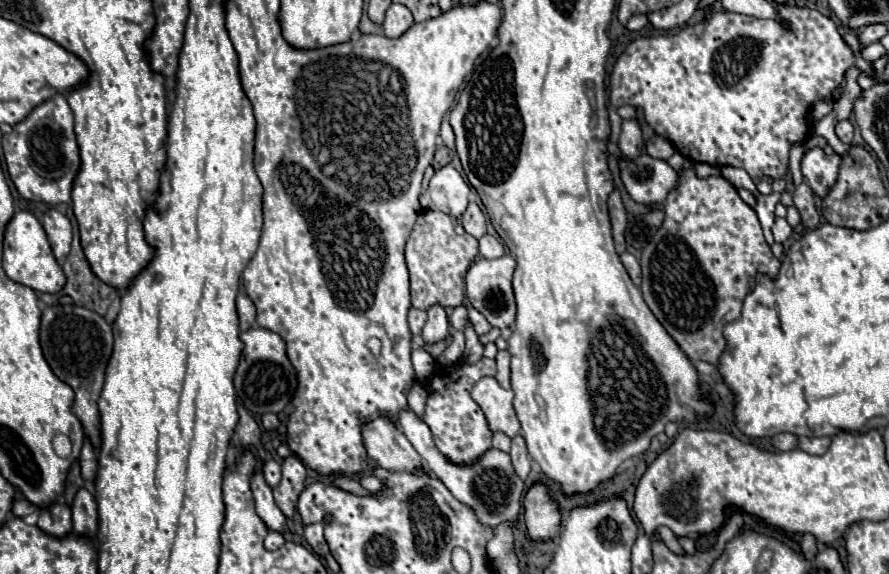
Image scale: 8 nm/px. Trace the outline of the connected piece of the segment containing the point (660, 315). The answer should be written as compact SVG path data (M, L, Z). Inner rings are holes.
M681 170L679 186L671 190L665 200L665 220L653 240L643 248L641 292L649 310L691 362L705 360L709 364L717 364L725 348L723 328L741 316L741 304L755 286L755 274L763 272L777 276L779 266L781 262L771 254L755 210L739 198L729 180L723 176L701 180L693 170Z

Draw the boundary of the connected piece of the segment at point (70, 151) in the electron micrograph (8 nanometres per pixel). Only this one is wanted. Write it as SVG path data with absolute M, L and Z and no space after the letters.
M63 94L37 106L25 120L13 126L11 134L3 136L3 156L7 162L9 176L27 200L65 204L71 198L73 178L79 170L79 146L73 132L73 112Z

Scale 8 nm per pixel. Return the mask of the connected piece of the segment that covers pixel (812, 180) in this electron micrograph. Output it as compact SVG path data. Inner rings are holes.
M811 148L805 152L801 160L801 172L805 182L819 198L823 198L829 192L829 188L835 184L839 174L839 164L841 164L841 156L837 154L827 156L821 148Z

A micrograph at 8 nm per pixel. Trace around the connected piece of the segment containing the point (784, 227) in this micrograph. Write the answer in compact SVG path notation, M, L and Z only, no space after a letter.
M777 218L775 226L773 226L773 234L775 234L775 242L785 242L791 236L791 226L787 224L785 218Z

